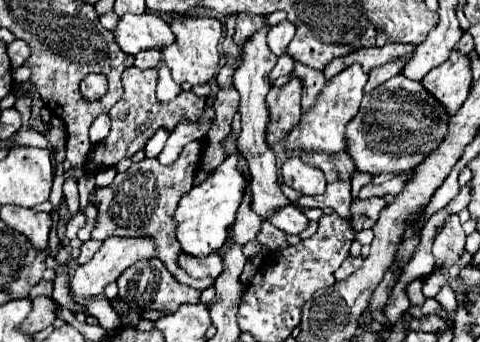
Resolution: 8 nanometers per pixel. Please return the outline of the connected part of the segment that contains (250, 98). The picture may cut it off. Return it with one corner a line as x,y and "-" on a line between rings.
266,26
264,30
258,30
252,38
248,38
248,44
244,44
242,48
242,64
234,72
234,88
240,92
240,114
242,114
242,132
236,144
242,156
246,158
250,174
252,174
252,210
262,218
268,218
276,208
290,204
290,200
282,194
280,184
278,184
276,156
264,140
266,126
268,126
268,106
266,106
266,94
270,90
268,74
276,64
276,56
270,52
266,44
268,30
270,26

